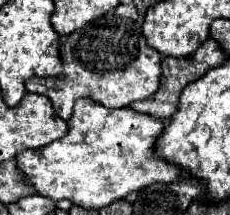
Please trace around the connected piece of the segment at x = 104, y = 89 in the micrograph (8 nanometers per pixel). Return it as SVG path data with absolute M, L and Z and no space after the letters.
M119 20L91 22L85 28L61 36L61 62L63 74L55 78L57 86L47 86L47 98L53 110L63 120L71 118L73 104L79 98L91 98L105 108L125 108L129 102L145 100L159 88L161 56L149 48L141 32L119 26Z

